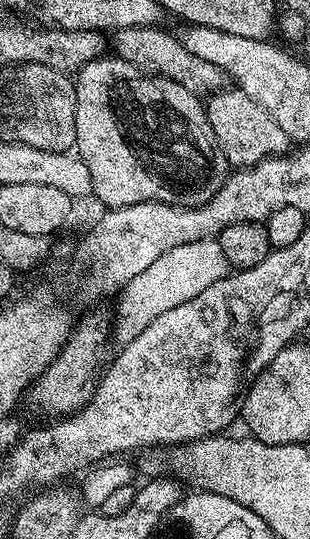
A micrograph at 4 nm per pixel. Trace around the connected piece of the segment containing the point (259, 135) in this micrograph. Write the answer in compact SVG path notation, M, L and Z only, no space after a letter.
M232 90L214 91L205 103L205 116L230 168L254 167L265 159L286 154L290 150L291 140L287 133L283 133L283 129L279 129L279 121L275 121L275 117L271 117L263 105L249 98L244 91Z

